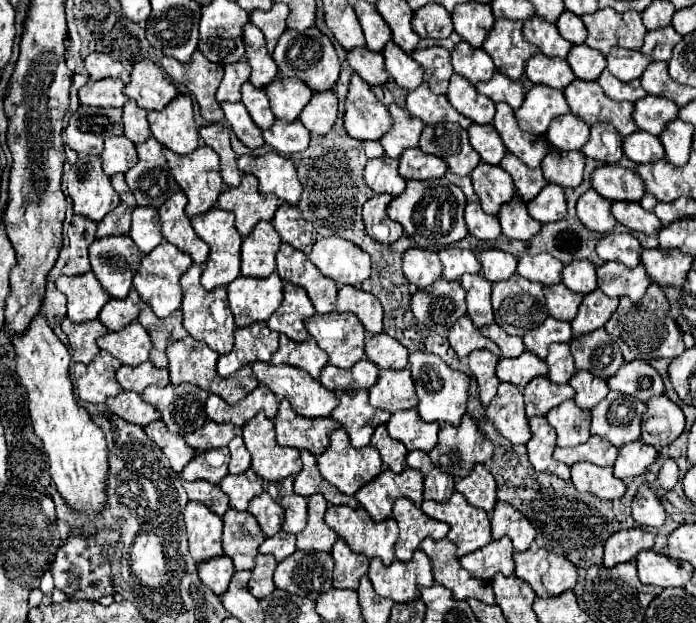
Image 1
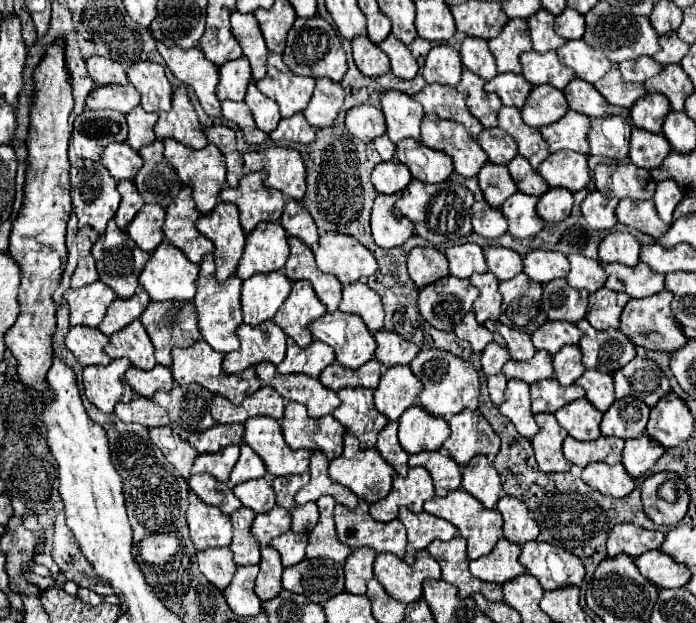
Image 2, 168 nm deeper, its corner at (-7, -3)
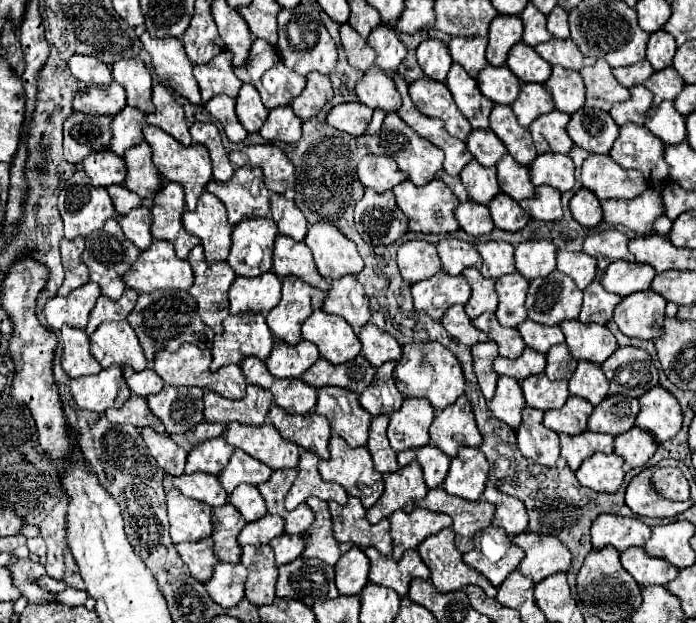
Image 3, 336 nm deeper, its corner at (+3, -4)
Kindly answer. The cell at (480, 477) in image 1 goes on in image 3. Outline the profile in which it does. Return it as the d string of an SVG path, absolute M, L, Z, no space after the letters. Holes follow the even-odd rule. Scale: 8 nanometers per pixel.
M461 448L451 460L445 482L441 484L449 494L461 496L465 500L479 500L489 474L489 462L479 448Z

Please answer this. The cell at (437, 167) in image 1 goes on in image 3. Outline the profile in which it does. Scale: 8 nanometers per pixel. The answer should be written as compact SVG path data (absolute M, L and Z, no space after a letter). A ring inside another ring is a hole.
M395 112L393 114L387 114L385 116L385 122L381 126L381 132L379 134L367 134L365 136L365 142L367 142L367 148L369 152L377 154L377 156L389 156L395 158L395 162L399 164L399 168L403 172L409 174L409 180L417 186L423 186L425 182L433 180L441 170L443 170L443 154L441 154L441 148L433 146L431 142L423 140L419 134L415 134Z

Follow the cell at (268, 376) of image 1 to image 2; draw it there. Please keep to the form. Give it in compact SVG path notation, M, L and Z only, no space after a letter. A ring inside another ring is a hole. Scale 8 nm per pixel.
M259 363L255 367L257 377L261 383L273 387L283 399L297 401L307 407L307 413L313 419L325 417L333 413L333 409L339 405L339 397L335 391L321 385L319 379L307 377L307 375L281 375L275 371L273 363Z

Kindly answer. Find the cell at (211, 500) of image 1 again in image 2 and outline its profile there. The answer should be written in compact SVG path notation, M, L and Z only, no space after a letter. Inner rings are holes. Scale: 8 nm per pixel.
M191 475L187 485L203 503L219 507L225 515L231 515L241 507L241 501L235 497L233 489L227 483L219 483L211 475Z

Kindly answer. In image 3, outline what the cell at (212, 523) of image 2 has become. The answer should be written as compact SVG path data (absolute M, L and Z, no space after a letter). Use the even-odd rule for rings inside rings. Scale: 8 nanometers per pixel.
M167 474L163 480L167 496L167 514L171 524L171 540L177 542L197 542L211 536L211 506L193 498L183 496Z

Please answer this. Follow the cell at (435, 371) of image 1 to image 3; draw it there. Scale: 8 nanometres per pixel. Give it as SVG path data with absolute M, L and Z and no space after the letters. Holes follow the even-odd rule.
M423 342L423 344L405 344L403 356L393 370L395 384L399 386L403 396L425 398L433 408L443 410L453 404L465 390L465 378L459 360L453 356L449 348L439 342Z

